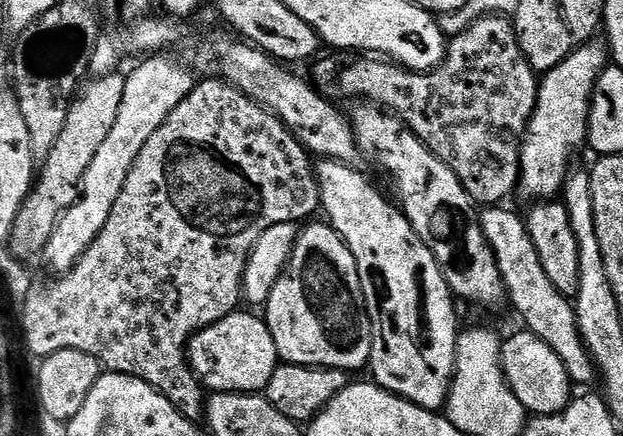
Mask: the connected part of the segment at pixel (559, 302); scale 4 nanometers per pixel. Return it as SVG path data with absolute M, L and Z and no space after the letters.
M502 205L485 208L481 212L480 222L484 237L496 257L500 277L506 286L508 303L514 306L515 313L522 318L521 326L536 337L540 337L540 341L544 341L544 345L548 345L548 349L552 349L552 353L556 353L556 357L560 357L560 361L564 361L564 369L568 369L571 384L590 383L593 379L595 382L596 368L594 359L590 352L586 350L584 341L580 337L573 302L567 296L562 295L560 289L556 289L556 285L552 285L552 281L548 281L548 273L544 273L544 265L540 265L540 253L536 253L536 245L532 245L532 237L528 233L523 216L521 214L518 216L514 211L505 211L506 209Z

